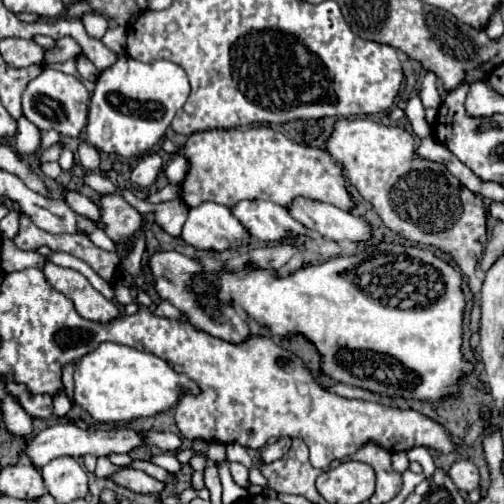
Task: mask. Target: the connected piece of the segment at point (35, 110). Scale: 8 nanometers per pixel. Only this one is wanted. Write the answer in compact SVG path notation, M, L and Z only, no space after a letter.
M44 68L44 74L34 78L26 86L26 90L22 94L22 112L42 132L56 130L62 136L72 136L74 138L86 126L88 102L90 102L90 94L88 94L88 90L84 88L84 84L80 80L76 80L74 76L68 76L60 70Z

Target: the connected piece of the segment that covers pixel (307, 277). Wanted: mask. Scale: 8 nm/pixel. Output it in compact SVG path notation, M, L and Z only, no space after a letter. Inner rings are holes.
M382 242L382 244L368 246L366 250L362 250L356 256L338 256L338 258L332 258L332 260L328 260L324 264L318 264L318 266L306 266L304 270L298 270L288 278L276 278L268 270L244 268L238 274L230 274L230 272L222 272L220 276L204 274L204 282L210 282L210 280L218 280L220 300L230 302L232 306L246 310L256 322L266 324L272 330L272 334L288 336L288 334L300 332L308 340L312 340L316 344L318 352L322 354L322 370L328 376L336 378L338 382L344 382L344 384L350 384L350 386L360 386L360 388L366 388L366 390L372 390L372 392L378 392L378 394L384 394L384 396L390 396L390 398L404 398L404 400L418 398L418 400L430 400L432 402L432 400L440 400L444 396L456 394L458 392L458 378L462 376L462 372L470 370L470 364L466 364L462 360L462 352L460 352L460 348L462 348L462 312L464 312L462 276L454 266L446 264L444 260L436 258L432 252L428 252L424 248L384 244Z

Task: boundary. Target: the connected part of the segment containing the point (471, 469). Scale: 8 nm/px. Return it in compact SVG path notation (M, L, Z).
M460 458L456 460L450 470L448 470L452 482L458 486L458 490L462 492L472 492L474 488L480 486L480 476L478 476L478 468L466 460L466 458Z

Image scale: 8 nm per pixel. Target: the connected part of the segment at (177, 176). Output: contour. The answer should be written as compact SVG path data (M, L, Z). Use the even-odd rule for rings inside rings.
M176 156L166 168L164 168L164 176L170 184L180 184L184 180L184 174L188 170L188 162L184 156Z

